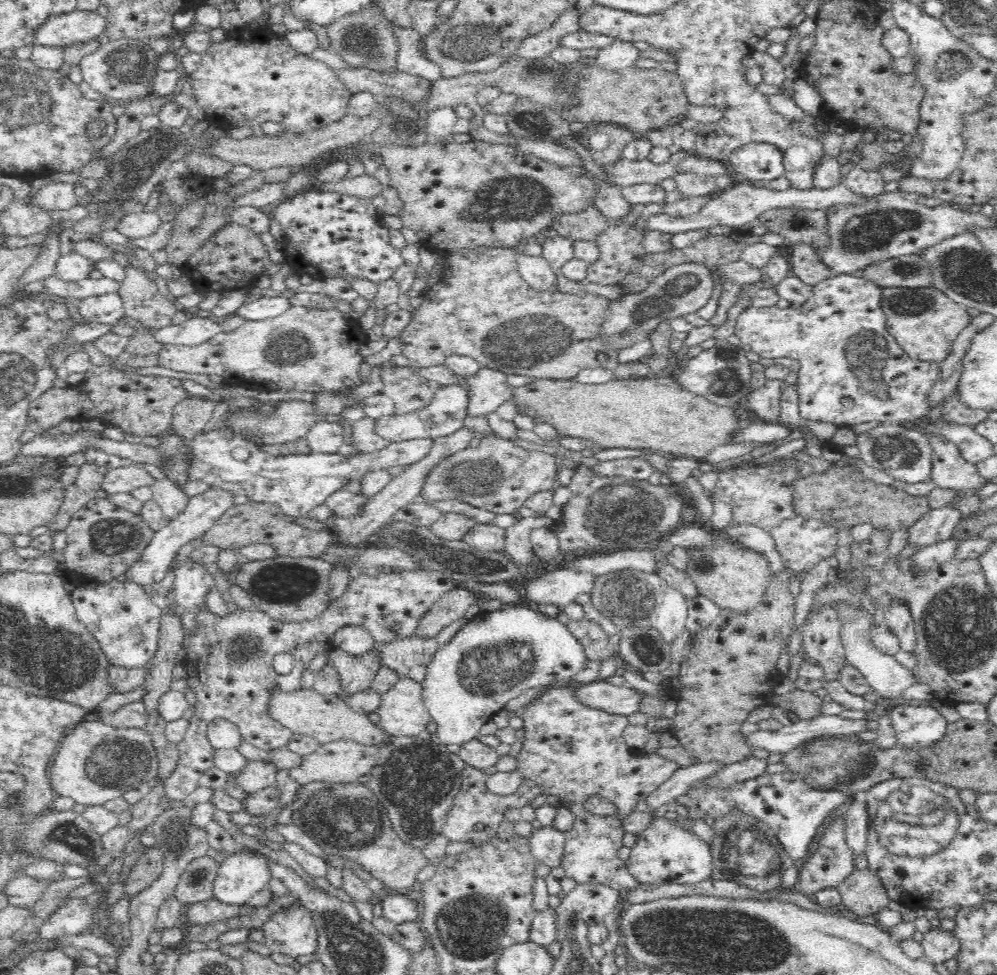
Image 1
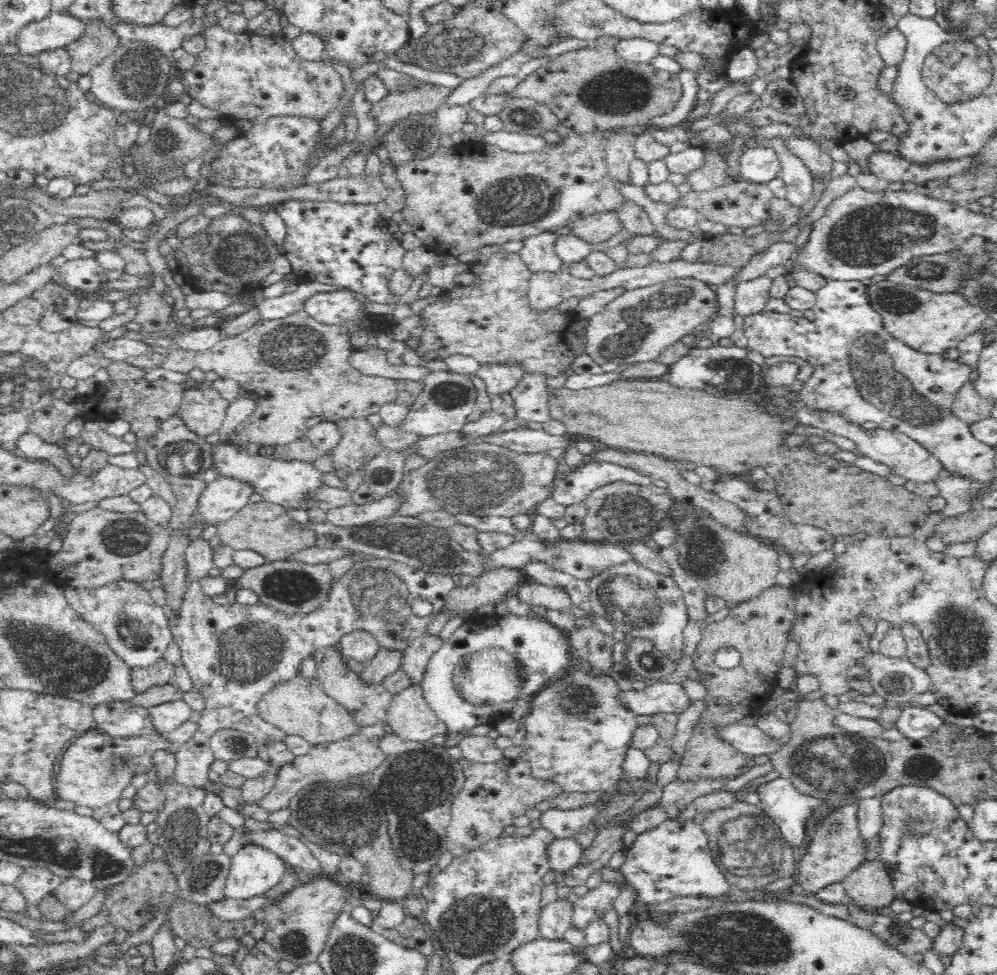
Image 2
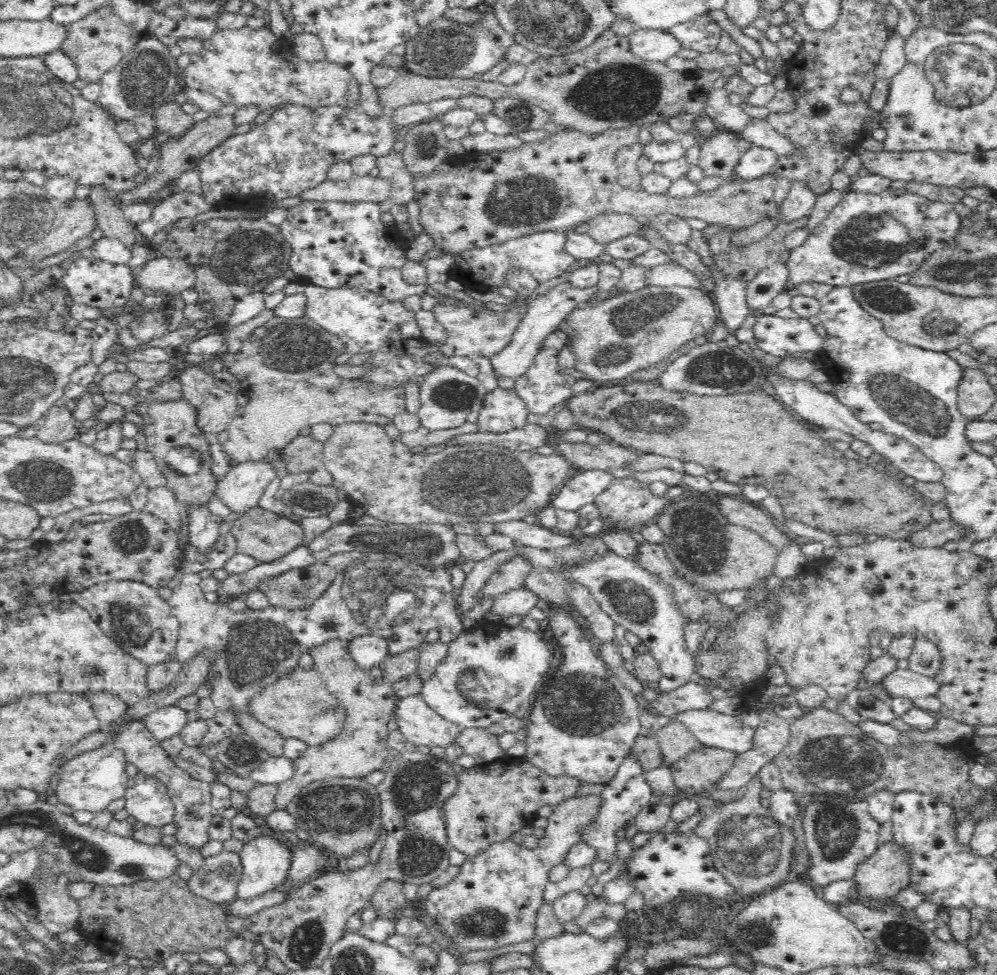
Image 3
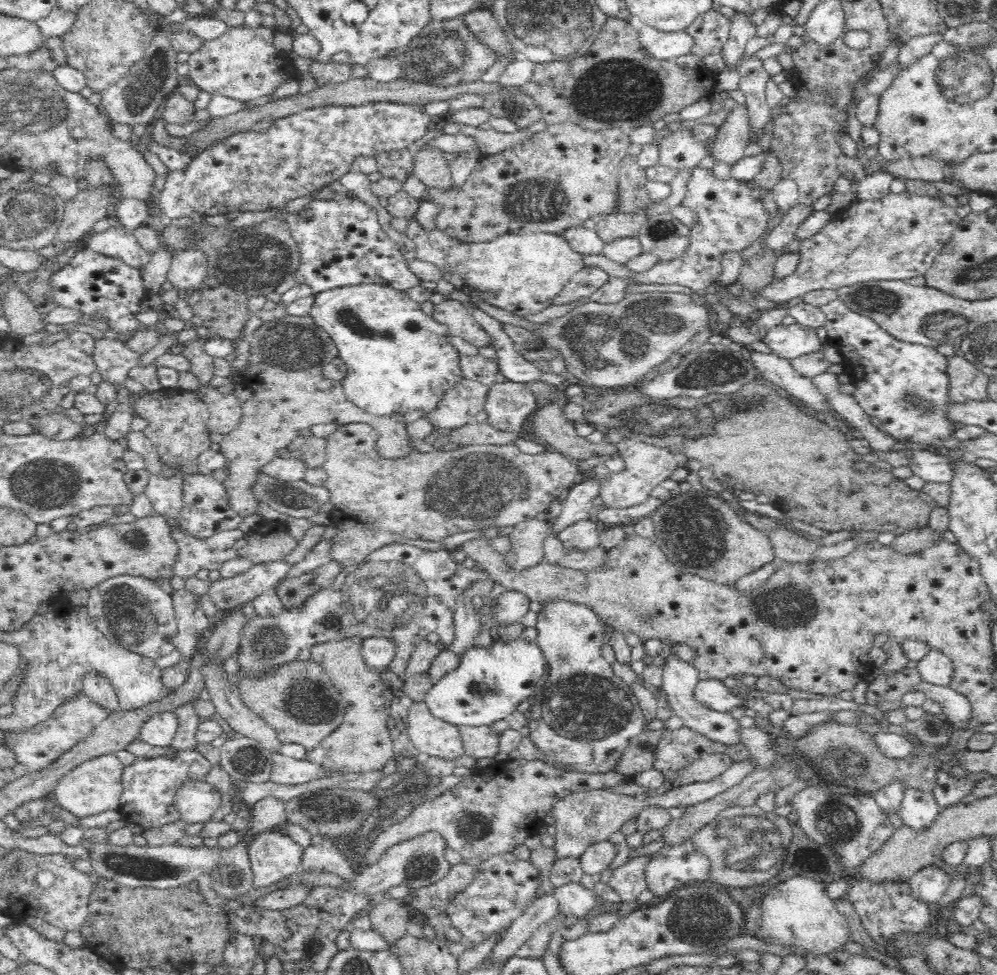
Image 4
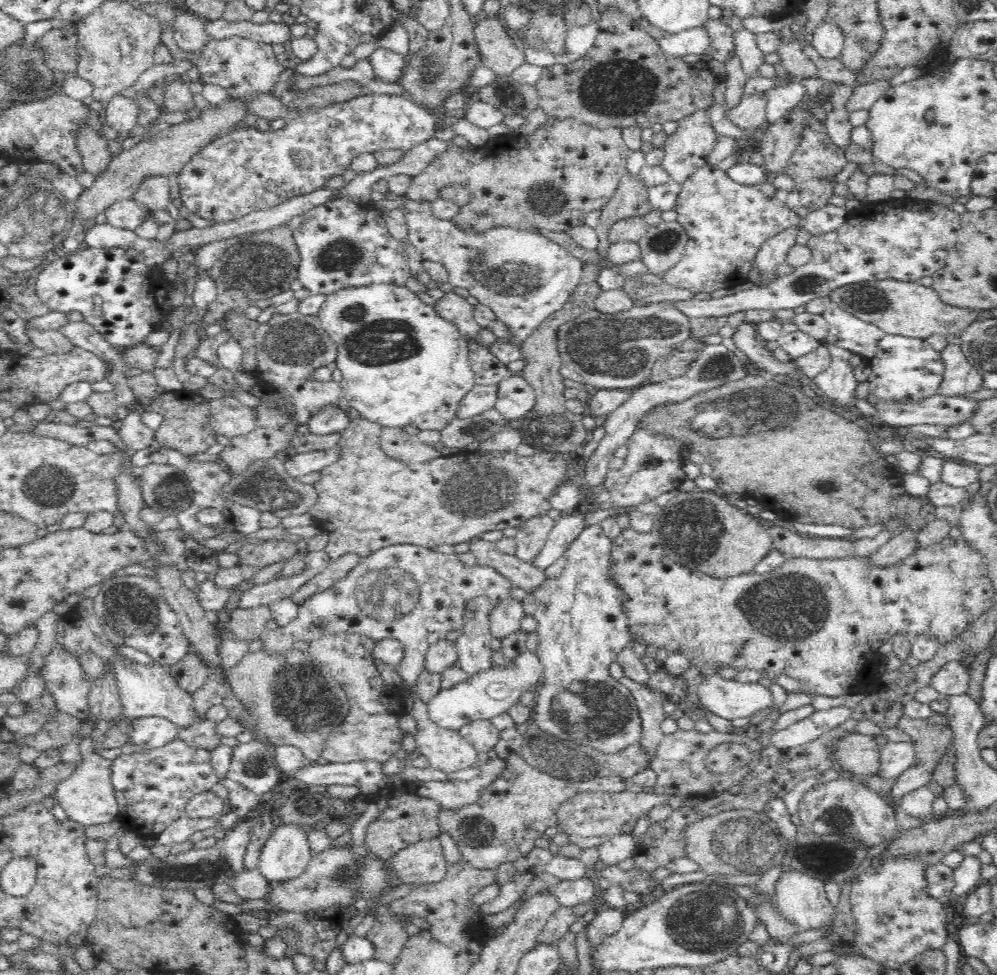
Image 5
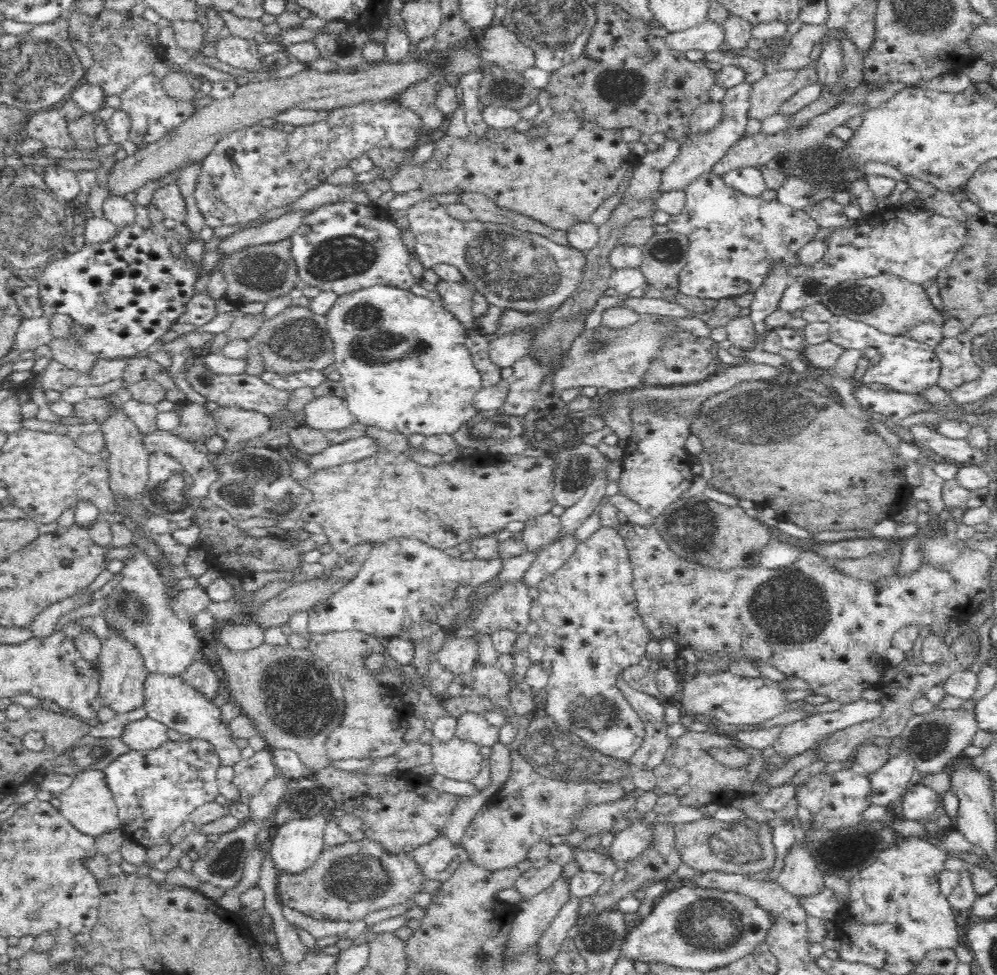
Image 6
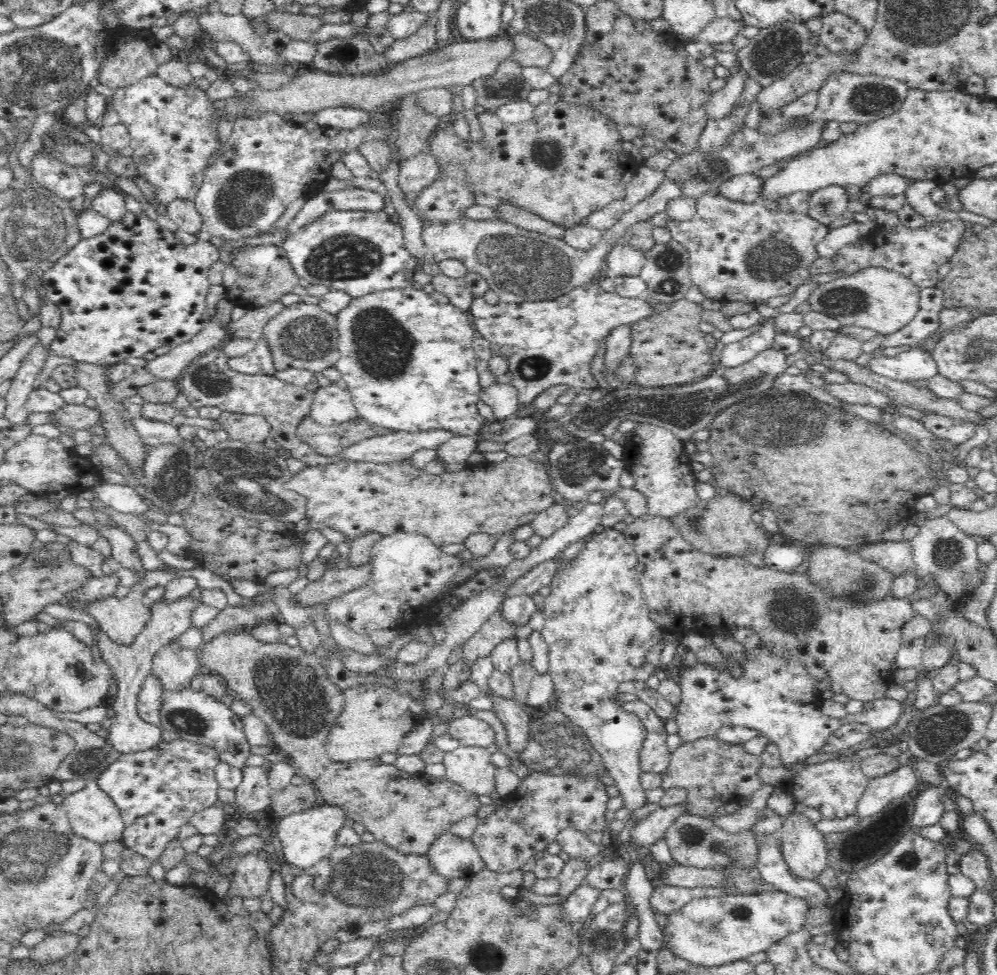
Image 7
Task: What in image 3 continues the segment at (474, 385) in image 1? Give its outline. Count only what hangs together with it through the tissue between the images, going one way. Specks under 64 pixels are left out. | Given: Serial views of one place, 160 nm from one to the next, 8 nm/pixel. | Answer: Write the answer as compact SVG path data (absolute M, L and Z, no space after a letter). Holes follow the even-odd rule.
M560 282L554 288L546 290L544 294L536 296L534 300L527 304L527 311L524 314L522 322L520 322L517 331L514 333L512 342L497 355L492 356L491 363L493 374L498 378L512 378L516 380L520 376L524 376L527 370L532 366L534 358L539 352L539 346L544 342L544 338L550 333L558 330L558 324L564 321L566 316L578 306L584 303L588 298L592 298L596 292L600 291L598 284L591 287L576 287L572 283Z

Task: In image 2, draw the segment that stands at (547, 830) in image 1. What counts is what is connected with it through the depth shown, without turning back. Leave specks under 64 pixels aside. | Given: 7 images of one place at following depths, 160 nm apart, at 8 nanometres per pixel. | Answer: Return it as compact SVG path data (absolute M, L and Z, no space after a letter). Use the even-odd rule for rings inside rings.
M554 837L546 847L546 856L549 868L566 874L578 866L582 856L582 847L575 838Z

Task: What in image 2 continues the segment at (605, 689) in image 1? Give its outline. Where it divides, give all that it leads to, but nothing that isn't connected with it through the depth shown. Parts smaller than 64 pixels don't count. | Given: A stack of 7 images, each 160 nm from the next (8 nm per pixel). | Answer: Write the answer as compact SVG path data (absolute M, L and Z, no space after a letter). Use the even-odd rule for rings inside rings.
M658 680L645 690L621 690L616 699L622 706L638 715L653 715L656 712L682 714L690 706L690 698L684 692L682 684Z

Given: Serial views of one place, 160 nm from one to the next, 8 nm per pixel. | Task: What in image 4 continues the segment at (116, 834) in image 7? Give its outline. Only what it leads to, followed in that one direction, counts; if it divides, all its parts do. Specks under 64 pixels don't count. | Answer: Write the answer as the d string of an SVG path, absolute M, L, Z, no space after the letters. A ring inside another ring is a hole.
M106 753L82 761L78 766L71 768L70 772L67 772L55 784L51 798L79 819L107 810L118 810L123 792L122 772L124 772L124 766L116 753Z

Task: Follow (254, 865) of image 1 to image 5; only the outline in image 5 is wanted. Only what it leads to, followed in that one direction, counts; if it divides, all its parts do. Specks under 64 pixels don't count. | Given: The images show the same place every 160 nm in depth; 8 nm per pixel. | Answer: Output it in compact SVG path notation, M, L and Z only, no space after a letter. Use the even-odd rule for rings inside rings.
M278 823L259 852L257 868L269 884L300 876L311 861L306 829Z

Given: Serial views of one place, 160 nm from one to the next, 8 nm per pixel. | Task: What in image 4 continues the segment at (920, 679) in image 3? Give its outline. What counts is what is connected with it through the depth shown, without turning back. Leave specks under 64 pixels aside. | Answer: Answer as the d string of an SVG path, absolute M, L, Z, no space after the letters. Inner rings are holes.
M924 679L917 682L915 692L922 693L926 699L932 699L942 705L942 714L956 730L970 730L965 722L969 716L969 702L966 697L948 686L937 686Z

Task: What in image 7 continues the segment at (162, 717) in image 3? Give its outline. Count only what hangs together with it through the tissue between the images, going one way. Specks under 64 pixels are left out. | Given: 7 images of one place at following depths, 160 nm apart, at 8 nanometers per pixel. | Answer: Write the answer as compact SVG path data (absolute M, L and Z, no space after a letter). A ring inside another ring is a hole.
M189 595L174 599L173 601L162 601L162 599L159 599L151 602L150 620L147 622L144 630L138 634L134 644L130 644L128 647L114 644L104 630L102 630L99 623L96 623L97 620L94 616L84 610L70 610L70 608L59 603L50 604L50 606L44 608L45 613L60 621L74 620L84 622L96 632L98 648L101 650L101 658L107 662L107 667L111 668L111 672L113 676L116 676L117 681L117 696L112 705L115 716L112 718L113 723L109 727L109 734L106 737L106 742L117 752L128 754L150 750L150 748L156 748L163 741L163 728L160 725L146 722L139 717L137 711L138 696L142 691L144 682L147 680L146 678L151 674L151 662L154 653L163 644L166 644L167 641L174 637L179 637L183 632L192 627L192 612L196 610L197 606L200 606L200 600L198 598L190 598Z

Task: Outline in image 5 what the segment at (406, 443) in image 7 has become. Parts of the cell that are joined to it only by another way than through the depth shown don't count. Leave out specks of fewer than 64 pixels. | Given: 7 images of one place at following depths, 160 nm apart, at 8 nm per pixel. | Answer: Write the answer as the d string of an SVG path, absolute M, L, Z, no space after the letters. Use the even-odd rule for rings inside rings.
M336 446L328 451L313 451L294 454L290 460L284 461L284 471L288 477L298 479L312 472L320 472L328 464L338 460L340 447Z

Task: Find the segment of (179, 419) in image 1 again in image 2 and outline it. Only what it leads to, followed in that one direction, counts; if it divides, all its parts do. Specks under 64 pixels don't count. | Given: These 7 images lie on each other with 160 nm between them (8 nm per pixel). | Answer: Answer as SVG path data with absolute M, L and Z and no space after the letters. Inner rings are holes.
M186 388L177 413L188 430L200 439L218 433L230 402L215 389Z

